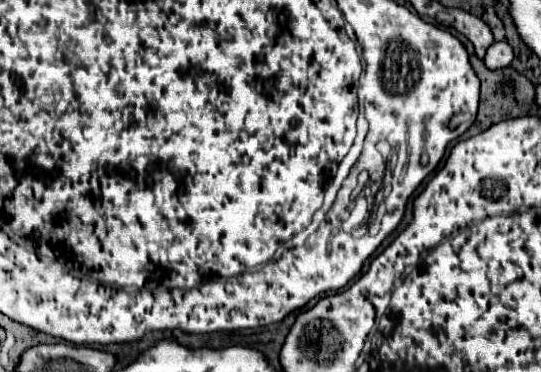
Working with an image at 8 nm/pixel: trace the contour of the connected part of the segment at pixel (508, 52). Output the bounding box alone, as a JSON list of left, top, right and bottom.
[484,43,514,69]

